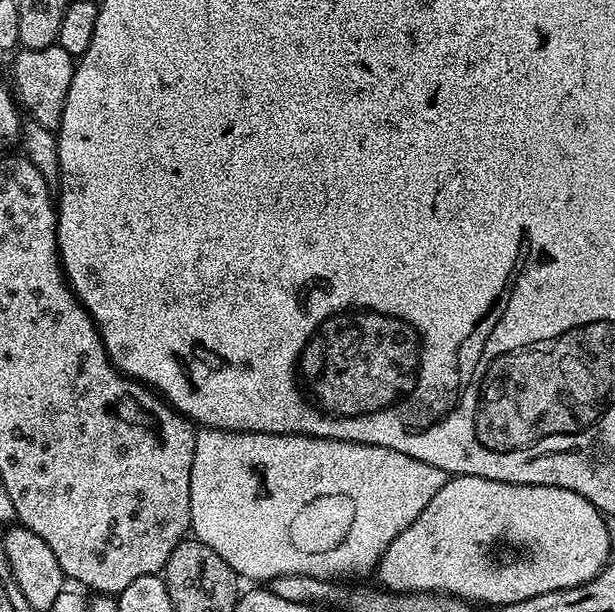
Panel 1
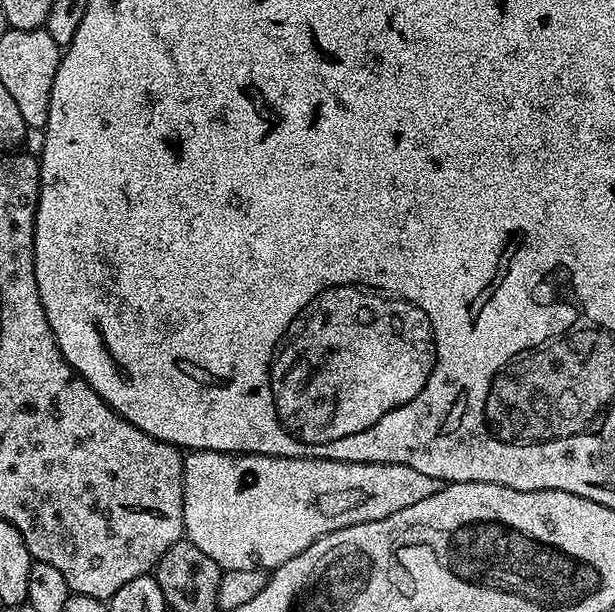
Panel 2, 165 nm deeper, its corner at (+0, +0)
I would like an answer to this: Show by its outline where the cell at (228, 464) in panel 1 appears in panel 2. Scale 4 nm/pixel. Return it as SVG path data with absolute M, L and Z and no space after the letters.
M189 451L184 456L184 531L222 570L271 570L302 554L327 532L398 514L441 487L441 481L405 464Z

